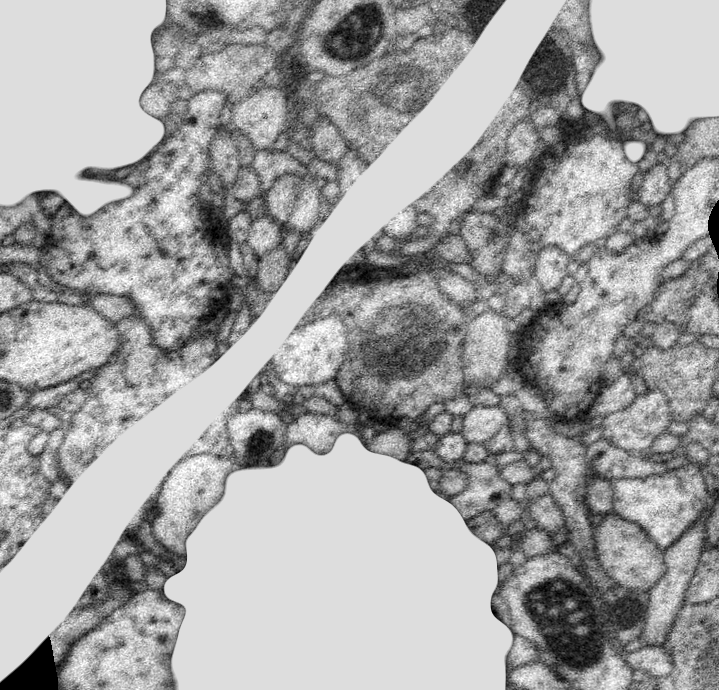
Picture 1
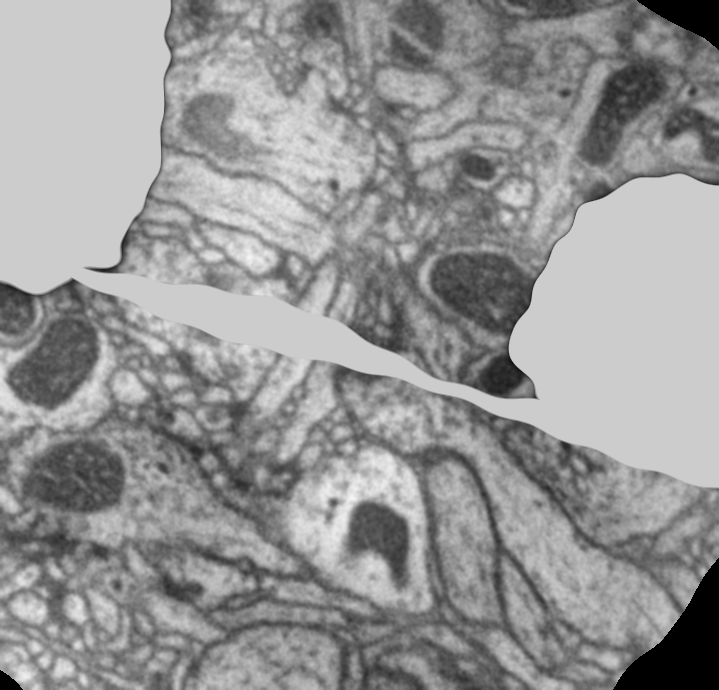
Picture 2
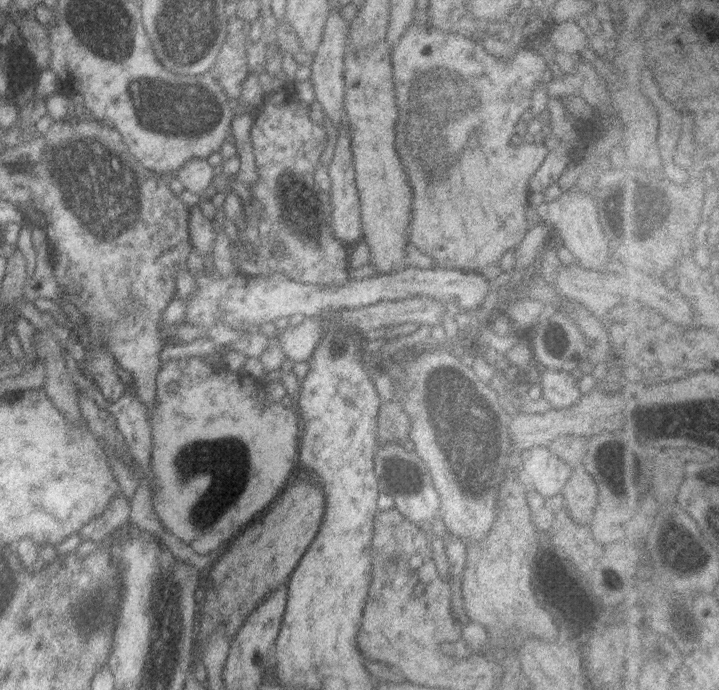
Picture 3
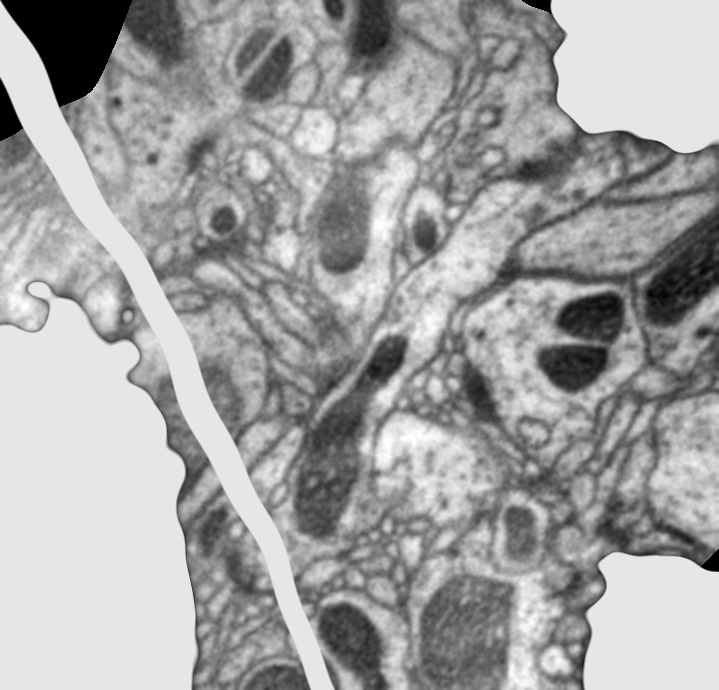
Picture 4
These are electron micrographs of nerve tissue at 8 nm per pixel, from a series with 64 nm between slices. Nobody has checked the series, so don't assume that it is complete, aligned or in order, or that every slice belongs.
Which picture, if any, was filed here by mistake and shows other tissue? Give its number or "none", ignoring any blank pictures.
1

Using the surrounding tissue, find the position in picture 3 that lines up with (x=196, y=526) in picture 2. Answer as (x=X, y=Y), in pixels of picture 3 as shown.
(x=131, y=314)

